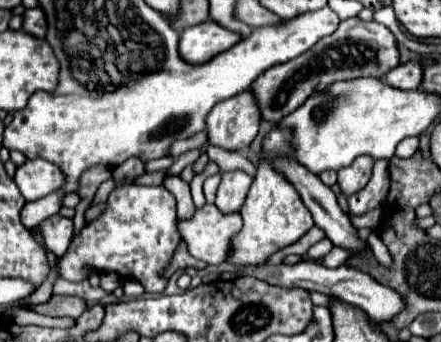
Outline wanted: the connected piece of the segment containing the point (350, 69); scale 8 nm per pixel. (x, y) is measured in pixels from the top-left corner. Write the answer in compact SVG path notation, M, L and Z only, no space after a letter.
M351 17L347 21L341 21L339 29L333 35L323 37L319 43L315 43L311 51L305 51L283 67L271 67L271 71L265 71L251 85L251 91L257 97L263 119L277 123L279 119L301 107L311 93L325 91L335 81L349 81L357 77L383 79L383 75L397 65L399 49L393 33L377 21L361 21L359 17Z

